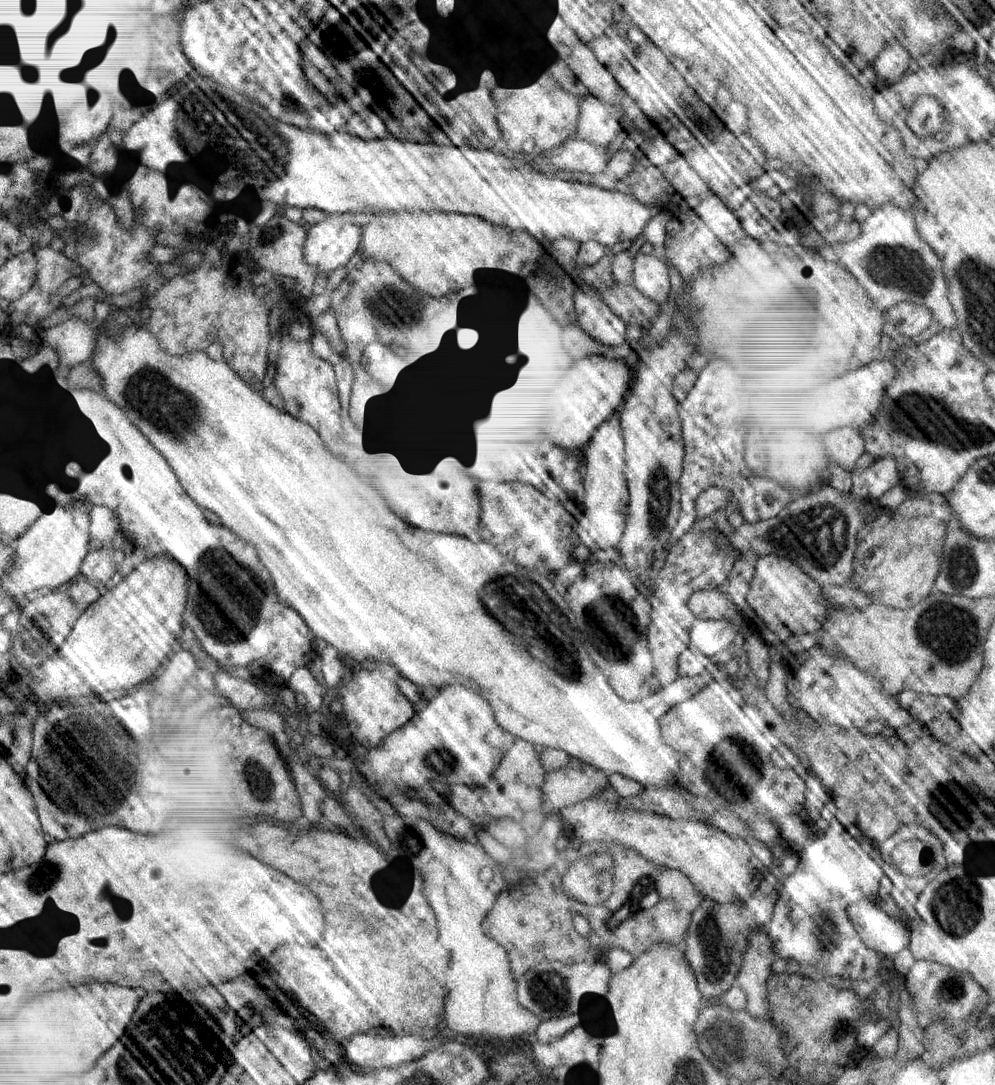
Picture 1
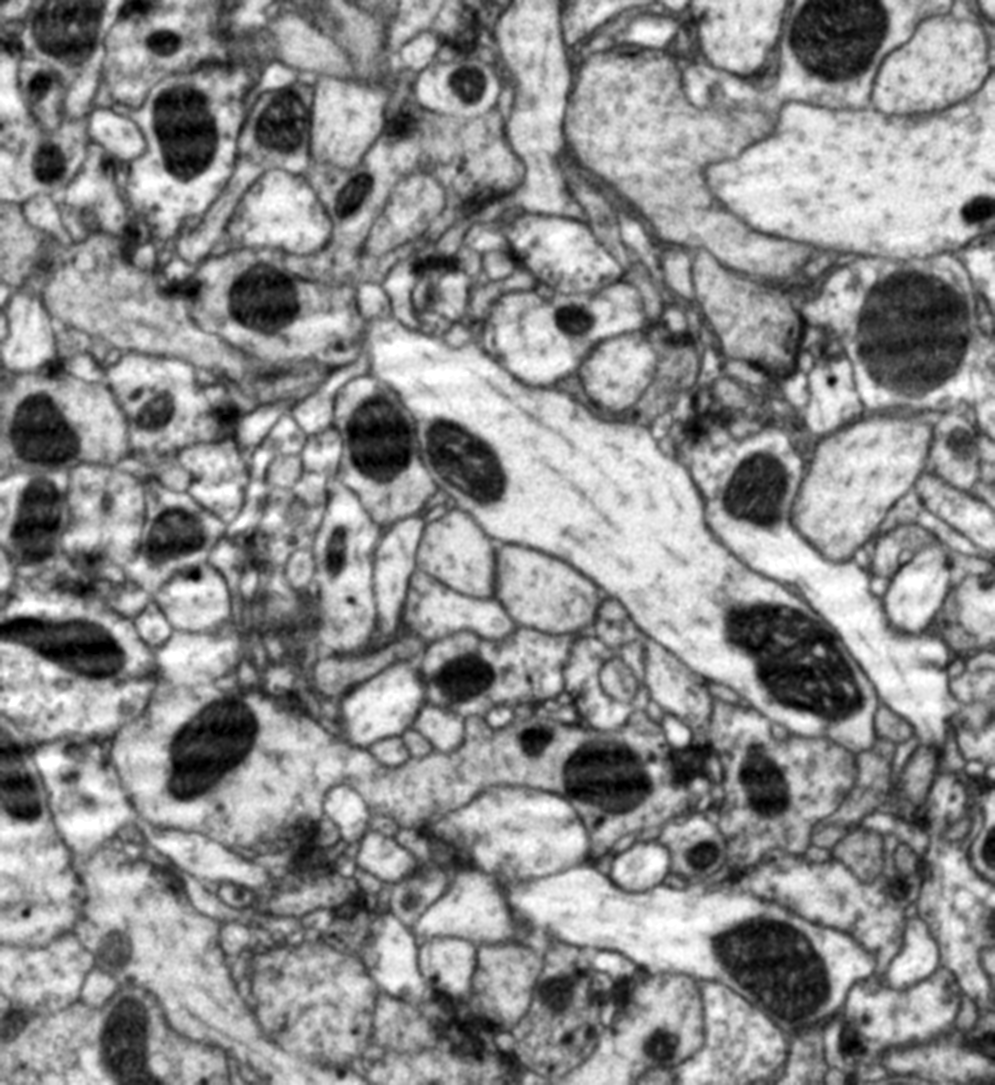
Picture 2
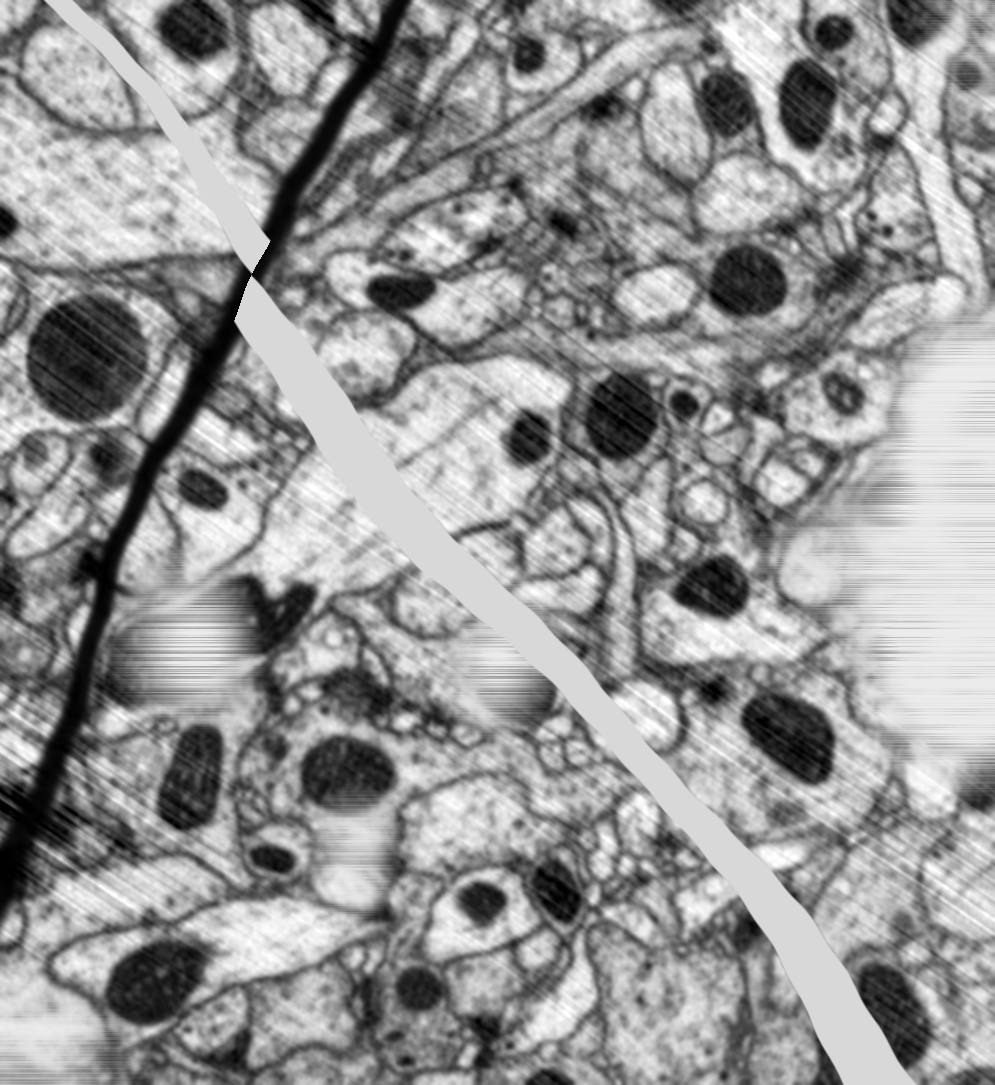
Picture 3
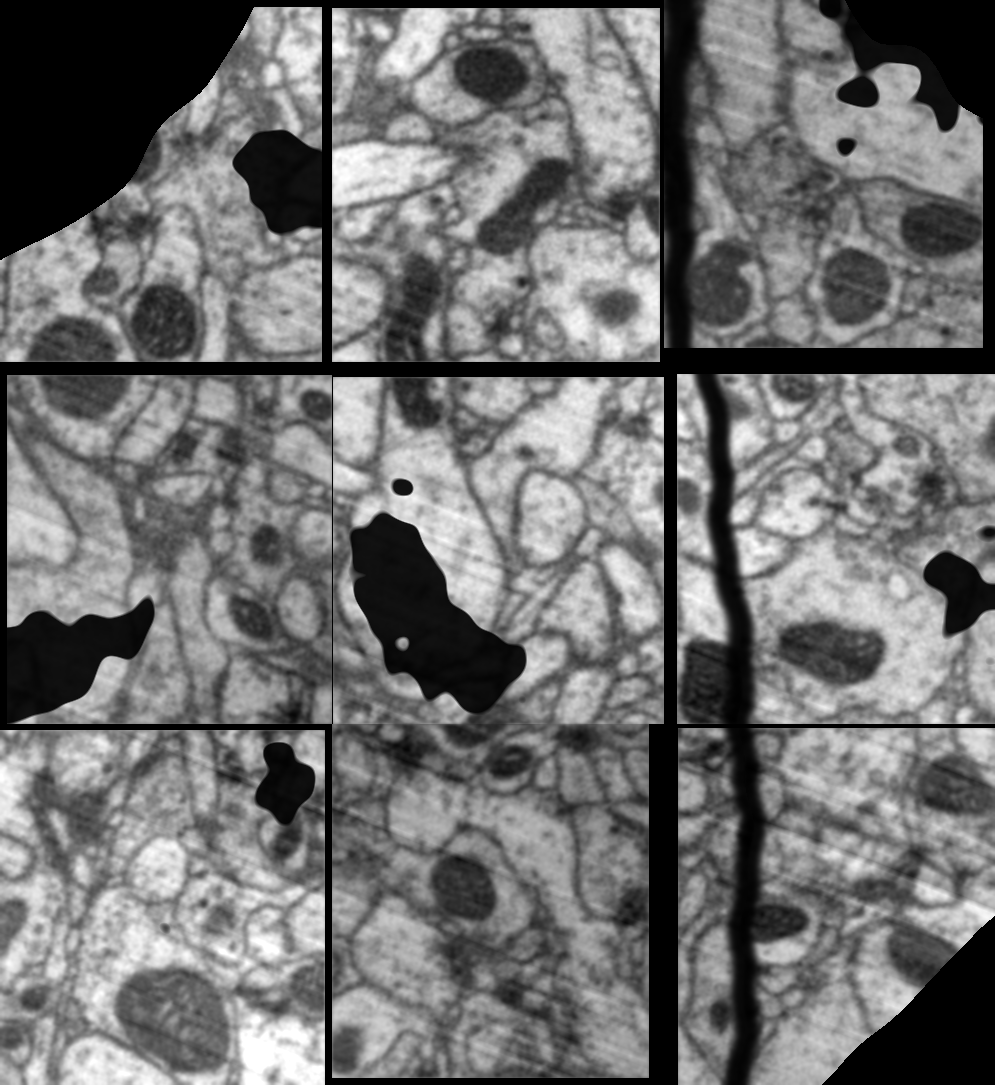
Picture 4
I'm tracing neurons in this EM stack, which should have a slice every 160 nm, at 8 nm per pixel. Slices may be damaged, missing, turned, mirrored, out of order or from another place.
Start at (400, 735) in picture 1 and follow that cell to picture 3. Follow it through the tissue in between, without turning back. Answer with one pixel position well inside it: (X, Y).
(454, 313)

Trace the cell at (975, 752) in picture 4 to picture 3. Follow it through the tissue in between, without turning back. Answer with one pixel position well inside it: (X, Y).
(931, 778)

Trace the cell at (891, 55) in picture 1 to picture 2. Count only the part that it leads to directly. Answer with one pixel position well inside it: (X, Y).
(100, 985)

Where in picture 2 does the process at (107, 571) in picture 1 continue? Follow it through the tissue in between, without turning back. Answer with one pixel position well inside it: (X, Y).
(909, 536)

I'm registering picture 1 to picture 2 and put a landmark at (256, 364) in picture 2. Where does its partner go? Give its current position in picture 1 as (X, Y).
(744, 714)

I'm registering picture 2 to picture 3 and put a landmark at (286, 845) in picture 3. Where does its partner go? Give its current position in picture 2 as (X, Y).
(678, 843)

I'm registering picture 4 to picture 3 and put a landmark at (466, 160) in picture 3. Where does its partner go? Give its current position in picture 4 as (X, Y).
(195, 757)

